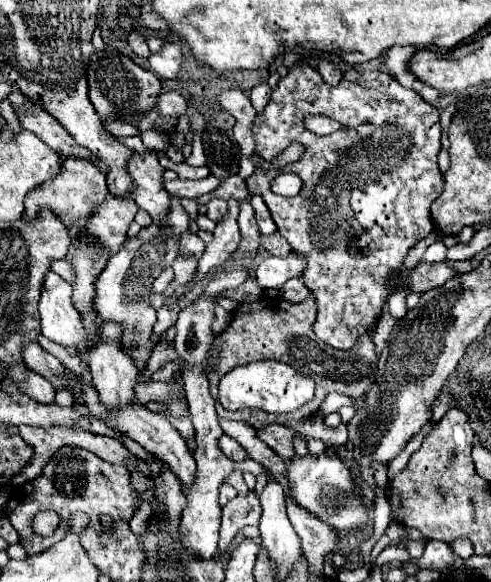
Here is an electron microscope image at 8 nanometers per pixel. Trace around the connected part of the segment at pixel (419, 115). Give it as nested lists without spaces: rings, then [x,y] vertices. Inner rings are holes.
[[[298,63],[290,67],[286,77],[280,79],[278,87],[272,91],[266,109],[256,115],[252,123],[252,135],[256,141],[256,155],[262,161],[272,161],[294,141],[306,147],[300,161],[290,163],[278,171],[256,167],[246,183],[250,195],[264,197],[272,219],[278,225],[278,231],[286,237],[290,247],[296,253],[306,255],[308,265],[302,277],[306,279],[304,283],[316,297],[318,305],[318,317],[314,323],[316,337],[336,349],[350,349],[360,335],[368,333],[374,327],[376,319],[380,317],[382,307],[386,305],[386,297],[390,295],[392,275],[402,269],[406,253],[434,229],[430,219],[430,205],[444,187],[442,173],[438,169],[442,137],[438,111],[430,103],[422,101],[416,91],[404,89],[388,73],[356,69],[352,81],[344,75],[340,83],[332,87],[312,65]],[[308,113],[320,113],[336,119],[346,127],[344,135],[336,133],[328,137],[318,137],[310,133],[302,125],[302,117]],[[342,157],[348,157],[348,163],[342,163]],[[286,171],[298,173],[302,177],[304,185],[296,197],[282,197],[270,189],[270,183]]]

